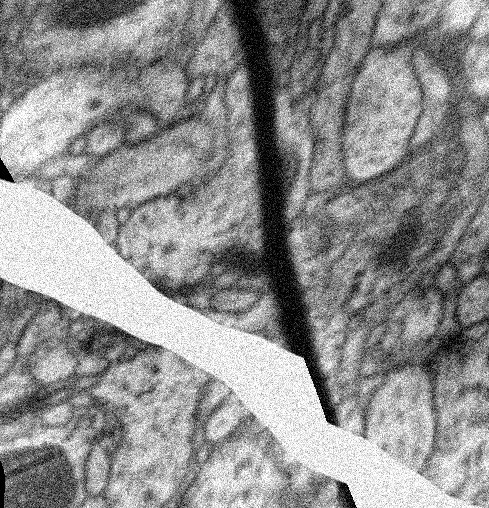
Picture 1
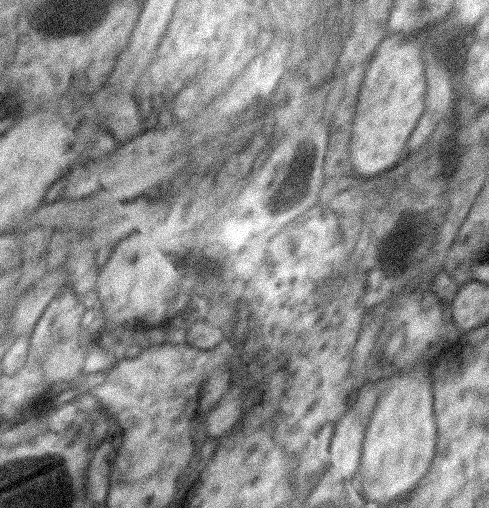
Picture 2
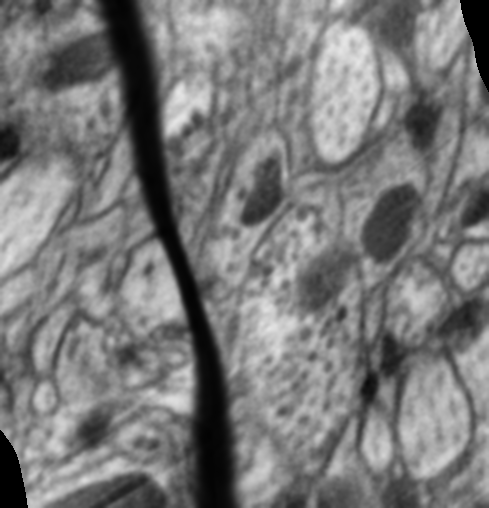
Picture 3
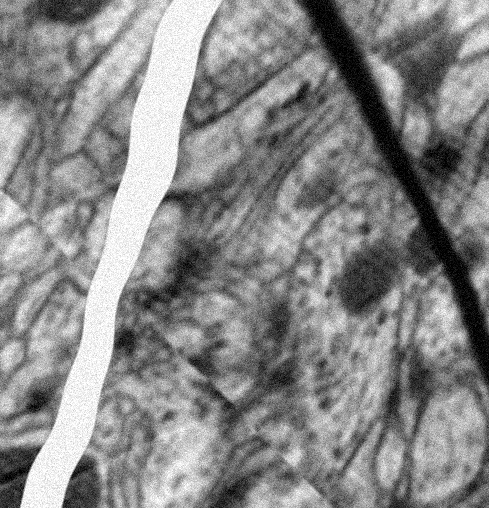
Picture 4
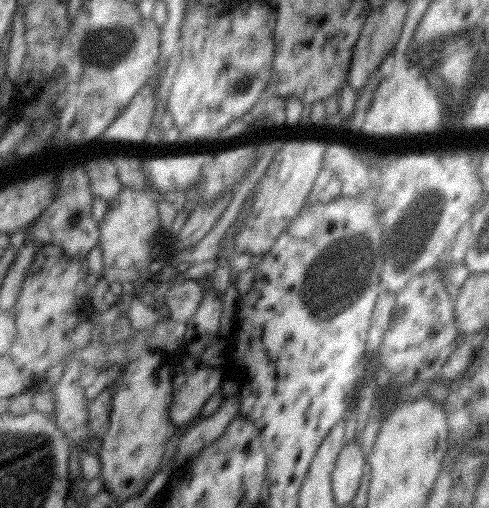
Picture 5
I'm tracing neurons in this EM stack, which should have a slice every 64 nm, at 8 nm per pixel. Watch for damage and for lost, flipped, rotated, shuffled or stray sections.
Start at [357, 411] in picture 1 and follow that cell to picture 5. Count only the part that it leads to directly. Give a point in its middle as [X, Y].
[347, 474]

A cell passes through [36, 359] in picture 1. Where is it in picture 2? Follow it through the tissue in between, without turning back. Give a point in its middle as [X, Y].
[154, 397]

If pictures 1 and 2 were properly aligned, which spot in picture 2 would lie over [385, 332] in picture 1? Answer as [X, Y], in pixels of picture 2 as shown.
[392, 333]

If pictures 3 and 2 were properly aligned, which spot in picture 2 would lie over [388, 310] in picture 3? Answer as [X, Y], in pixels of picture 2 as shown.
[387, 328]

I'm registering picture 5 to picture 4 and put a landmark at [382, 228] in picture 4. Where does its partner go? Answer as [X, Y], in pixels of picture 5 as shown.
[359, 223]

